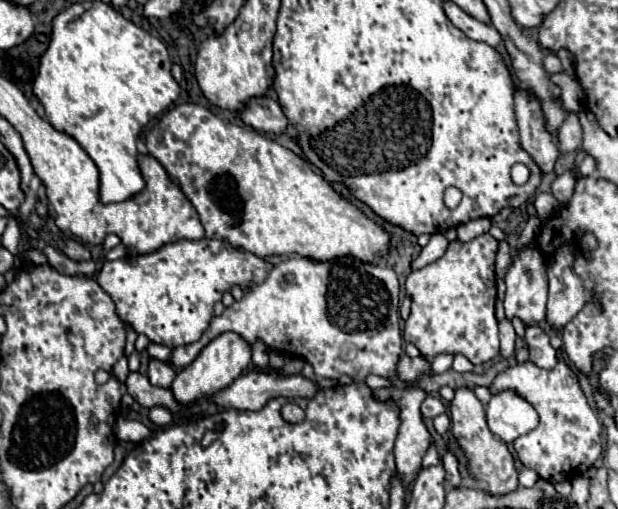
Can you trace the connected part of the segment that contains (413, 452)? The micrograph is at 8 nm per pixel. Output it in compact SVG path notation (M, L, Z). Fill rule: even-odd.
M393 385L393 387L385 387L385 389L373 389L375 399L393 401L399 407L401 425L399 425L399 433L397 433L397 441L395 441L395 461L397 461L397 469L399 469L399 475L401 475L405 485L409 485L417 477L417 473L421 469L421 459L423 459L427 447L433 443L433 439L431 439L431 435L423 423L421 411L419 411L425 395L427 393L417 385L409 385L409 387L395 387Z

